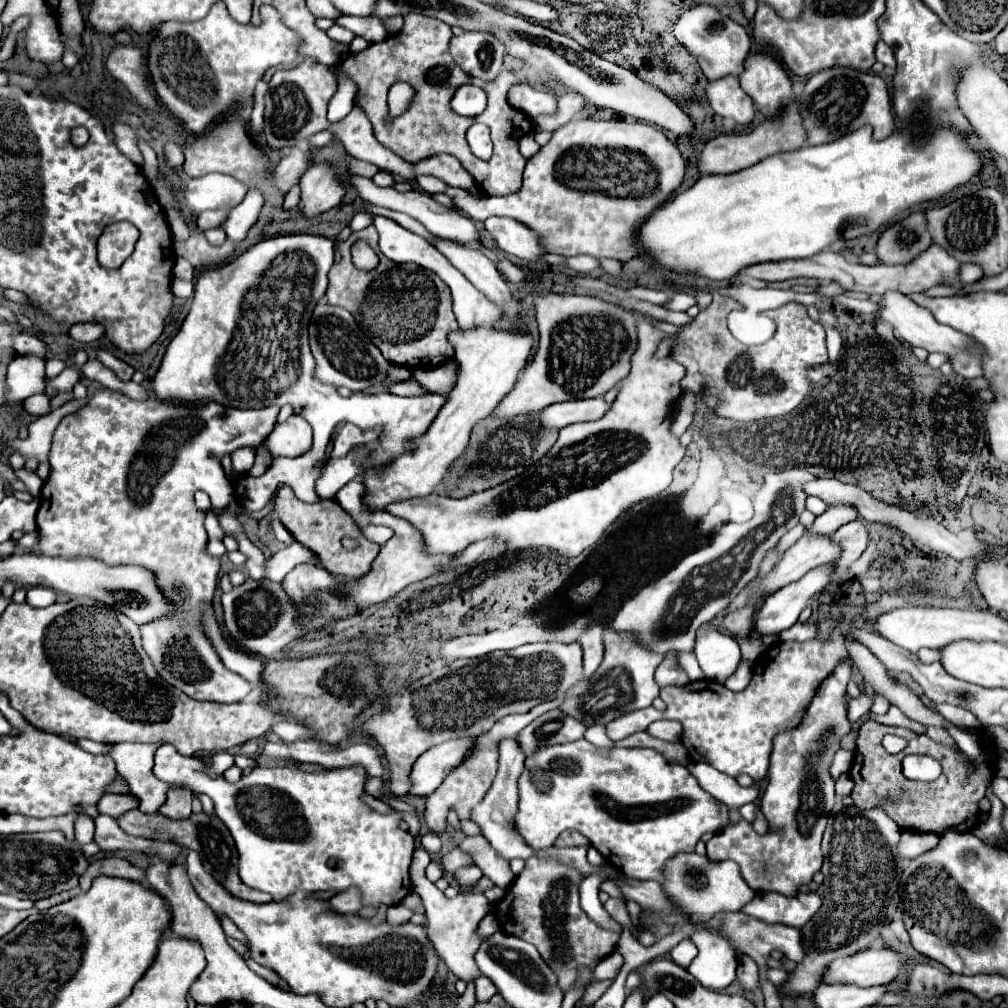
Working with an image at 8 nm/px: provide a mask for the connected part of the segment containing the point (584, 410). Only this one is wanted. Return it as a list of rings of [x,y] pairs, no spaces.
[[[604,397],[554,403],[540,413],[540,425],[544,429],[552,429],[552,427],[562,429],[572,423],[596,421],[596,419],[604,417],[608,409],[610,409],[610,405],[604,401]]]

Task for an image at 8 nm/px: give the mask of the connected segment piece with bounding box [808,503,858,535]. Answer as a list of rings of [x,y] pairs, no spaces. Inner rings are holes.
[[[836,503],[828,507],[820,517],[816,517],[812,527],[808,529],[808,535],[814,535],[814,533],[832,535],[836,529],[840,529],[840,525],[846,525],[848,521],[854,521],[854,519],[858,519],[858,509],[854,505]]]

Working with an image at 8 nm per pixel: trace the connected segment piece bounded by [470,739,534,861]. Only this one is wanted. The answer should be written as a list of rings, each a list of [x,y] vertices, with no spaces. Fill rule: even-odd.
[[[502,739],[500,741],[500,767],[496,773],[496,779],[492,783],[492,787],[488,789],[486,797],[472,809],[472,817],[470,821],[474,821],[480,831],[482,837],[486,837],[486,841],[494,847],[494,851],[504,857],[504,859],[528,859],[534,855],[534,851],[524,843],[522,835],[516,829],[514,817],[518,813],[518,777],[524,771],[524,751],[520,751],[520,745],[516,743],[516,739]]]

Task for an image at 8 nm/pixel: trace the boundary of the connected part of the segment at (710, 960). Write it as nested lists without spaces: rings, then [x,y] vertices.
[[[696,931],[690,935],[690,941],[698,947],[698,957],[692,961],[688,971],[700,979],[708,989],[720,991],[736,979],[738,953],[732,945],[710,931]]]

